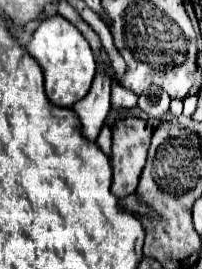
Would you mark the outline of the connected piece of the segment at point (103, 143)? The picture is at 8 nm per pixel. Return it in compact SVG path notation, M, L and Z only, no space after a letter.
M102 125L102 131L100 131L100 137L96 139L98 147L110 157L110 145L112 145L112 137L110 137L110 127L108 125Z

